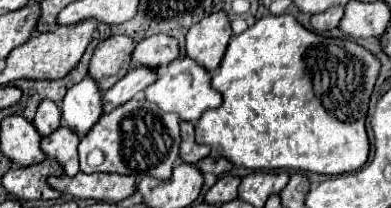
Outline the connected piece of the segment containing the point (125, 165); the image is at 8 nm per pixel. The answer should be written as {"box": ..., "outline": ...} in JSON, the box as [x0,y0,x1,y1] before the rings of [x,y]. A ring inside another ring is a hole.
{"box":[78,94,180,180],"outline":[[[136,94],[130,102],[118,106],[110,114],[102,114],[94,128],[80,140],[78,154],[80,154],[80,172],[114,172],[134,178],[158,178],[168,180],[172,174],[172,166],[178,160],[178,146],[180,146],[180,118],[176,114],[164,114],[152,102],[144,102],[144,94]],[[92,150],[104,152],[104,162],[98,166],[88,164],[88,154]]]}

